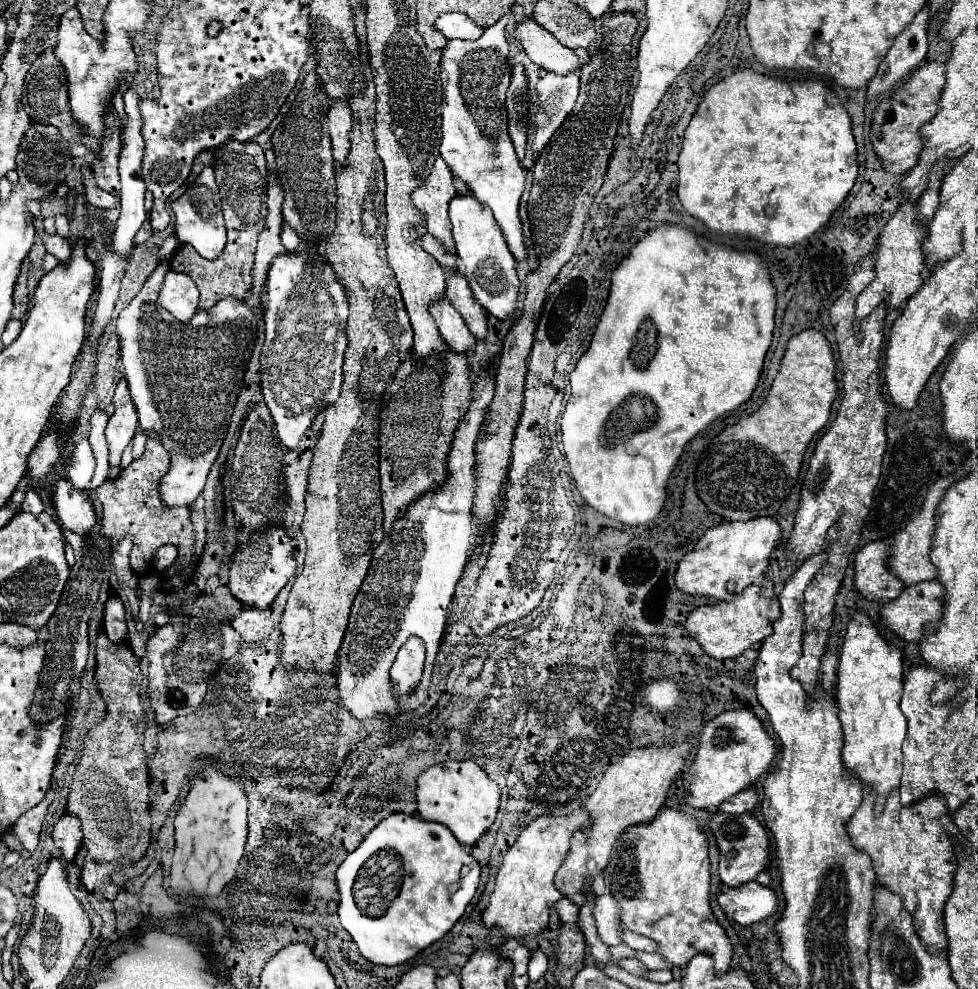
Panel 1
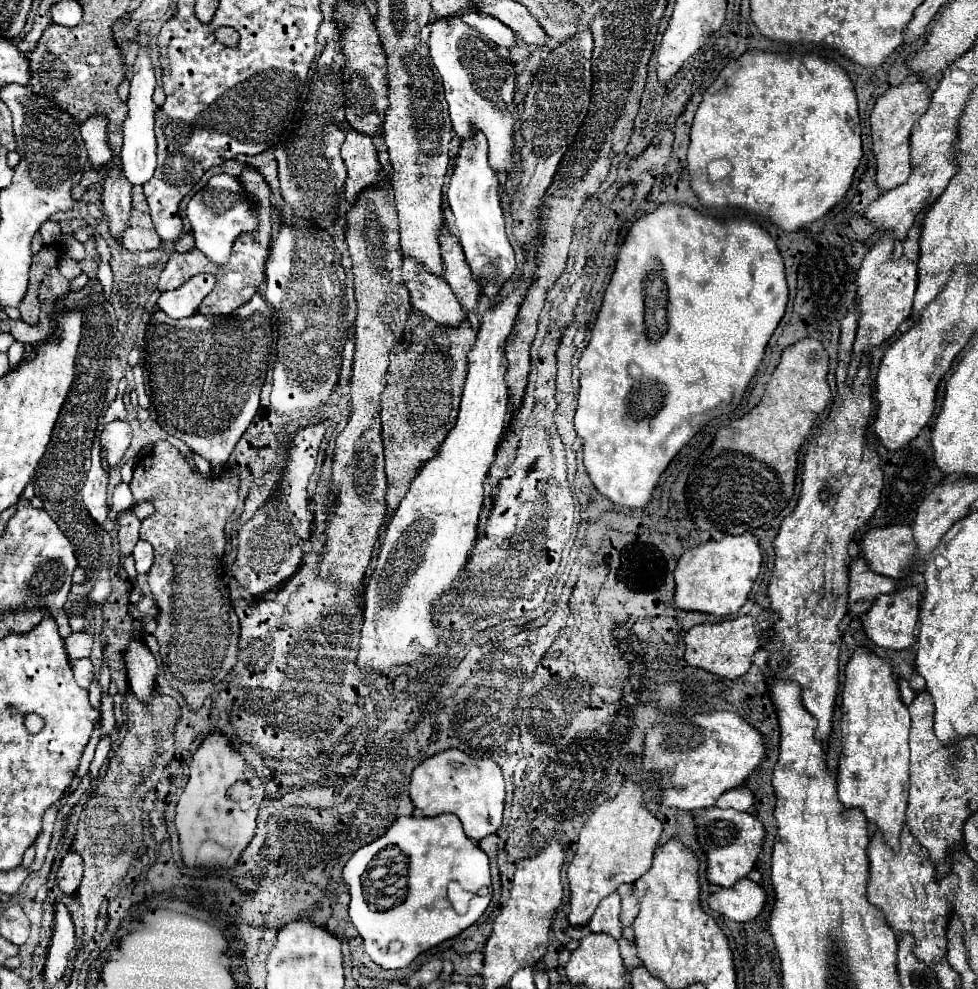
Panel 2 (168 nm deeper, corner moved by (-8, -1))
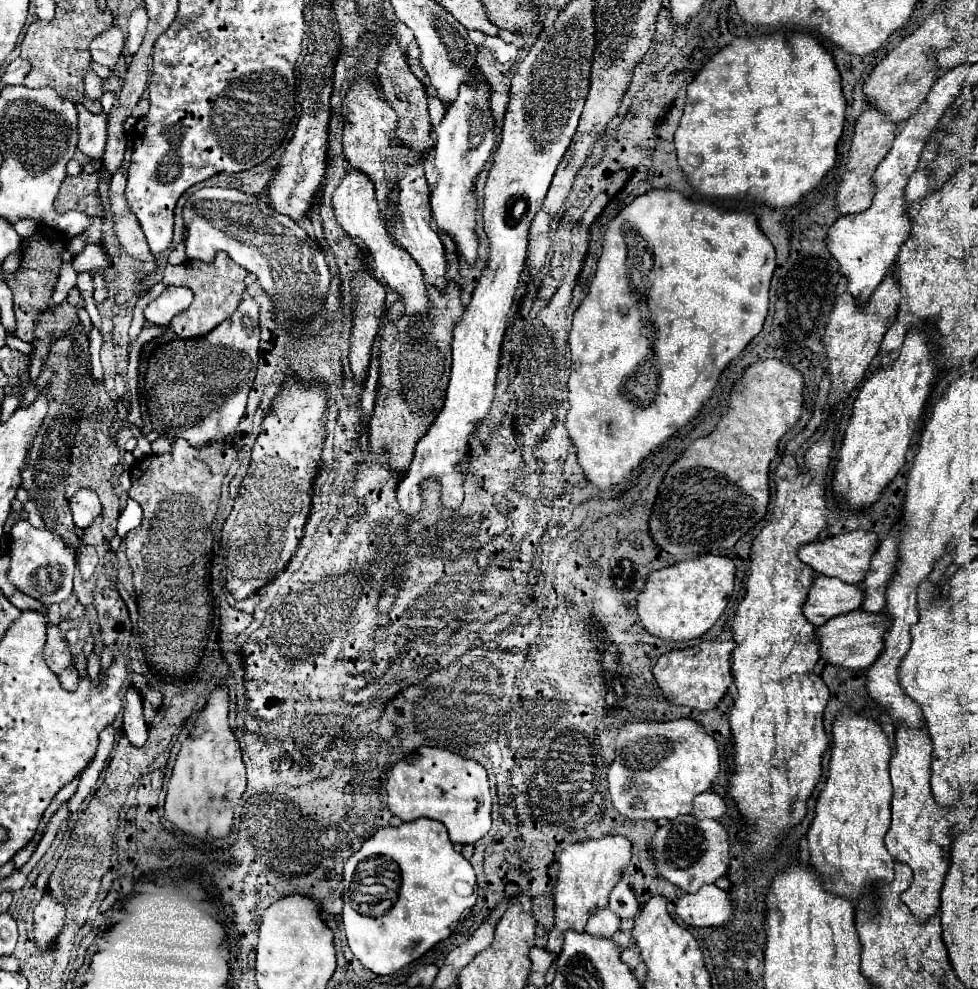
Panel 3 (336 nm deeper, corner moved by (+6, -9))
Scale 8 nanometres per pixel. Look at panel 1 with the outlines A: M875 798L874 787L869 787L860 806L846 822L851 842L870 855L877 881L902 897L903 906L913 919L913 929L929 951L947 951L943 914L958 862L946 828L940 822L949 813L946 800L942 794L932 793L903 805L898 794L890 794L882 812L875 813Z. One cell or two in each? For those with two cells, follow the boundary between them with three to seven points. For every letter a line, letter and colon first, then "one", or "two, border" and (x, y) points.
A: one

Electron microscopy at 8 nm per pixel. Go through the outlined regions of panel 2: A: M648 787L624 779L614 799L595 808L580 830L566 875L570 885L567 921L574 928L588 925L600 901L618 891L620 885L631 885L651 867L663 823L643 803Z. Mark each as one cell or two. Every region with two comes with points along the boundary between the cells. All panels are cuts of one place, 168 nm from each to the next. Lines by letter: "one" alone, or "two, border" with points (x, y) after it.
A: one

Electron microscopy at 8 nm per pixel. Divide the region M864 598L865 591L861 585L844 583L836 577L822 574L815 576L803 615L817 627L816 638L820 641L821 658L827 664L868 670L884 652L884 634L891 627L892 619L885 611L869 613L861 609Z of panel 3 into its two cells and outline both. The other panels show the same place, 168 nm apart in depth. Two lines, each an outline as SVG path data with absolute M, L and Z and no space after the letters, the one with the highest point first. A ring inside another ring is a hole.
M819 574L808 593L803 615L814 626L820 627L838 615L861 609L864 598L865 591L861 585Z
M855 609L838 615L817 627L816 638L820 641L820 653L827 664L840 665L847 669L868 670L884 652L884 634L892 625L890 615L885 611L869 613Z

